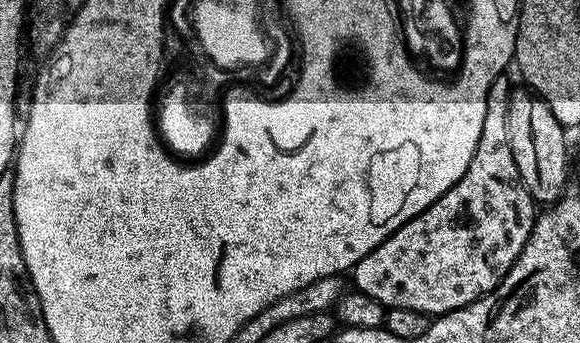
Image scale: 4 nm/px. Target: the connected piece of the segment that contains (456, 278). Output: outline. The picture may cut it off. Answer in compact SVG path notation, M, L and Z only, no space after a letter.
M503 74L492 82L480 142L476 142L476 154L472 154L468 170L464 170L462 177L443 196L436 198L432 206L397 228L388 239L380 242L380 246L376 246L376 250L354 265L353 287L357 291L368 294L368 298L376 298L376 302L385 304L387 309L407 308L437 318L487 296L516 262L530 237L536 205L520 178L520 170L516 170L512 146L508 146L508 102L512 91L508 77Z

